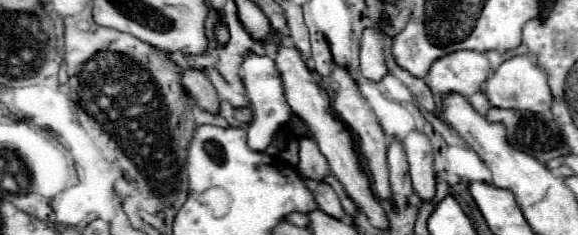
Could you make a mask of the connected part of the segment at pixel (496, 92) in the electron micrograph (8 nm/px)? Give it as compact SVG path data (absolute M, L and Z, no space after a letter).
M514 56L506 60L498 70L490 72L486 78L482 92L488 96L490 104L496 108L518 108L518 110L530 110L530 112L546 112L552 104L552 94L548 88L546 72L538 68L538 60L534 56Z

